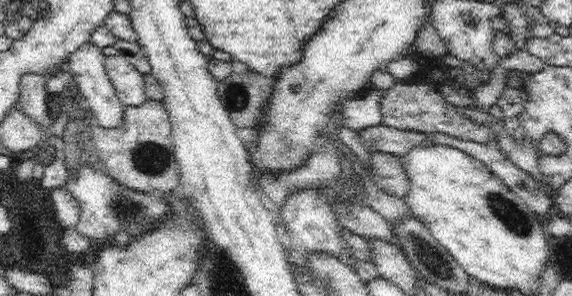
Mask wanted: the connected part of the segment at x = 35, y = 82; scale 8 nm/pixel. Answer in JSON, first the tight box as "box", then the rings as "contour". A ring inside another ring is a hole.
{"box":[19,71,53,126],"contour":[[[25,71],[19,79],[19,102],[22,104],[22,110],[33,121],[49,126],[53,120],[47,114],[47,105],[45,99],[47,96],[45,83],[46,77],[44,74],[36,71]]]}

